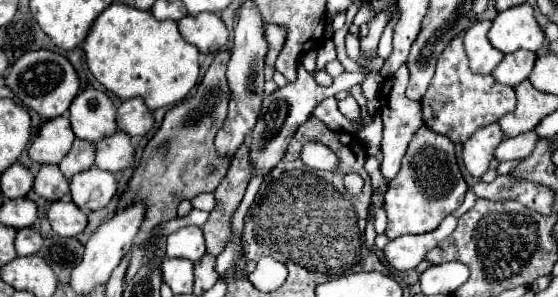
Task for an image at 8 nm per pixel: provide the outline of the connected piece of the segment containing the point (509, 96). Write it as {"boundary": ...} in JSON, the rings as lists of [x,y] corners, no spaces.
{"boundary":[[[455,37],[437,59],[435,77],[421,99],[423,121],[429,129],[449,137],[453,143],[465,143],[477,127],[497,123],[507,111],[515,109],[515,91],[507,85],[497,83],[491,75],[475,75],[469,69],[467,55],[463,51],[461,37]]]}

